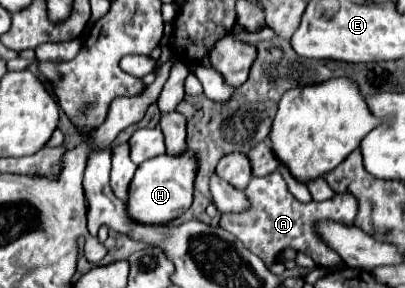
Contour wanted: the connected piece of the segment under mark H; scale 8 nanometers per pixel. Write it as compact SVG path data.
M191 149L183 151L181 155L159 155L151 161L145 161L137 167L137 173L129 187L129 201L127 209L129 215L145 225L169 223L181 217L193 203L193 189L195 189L195 169L197 169L195 153Z

